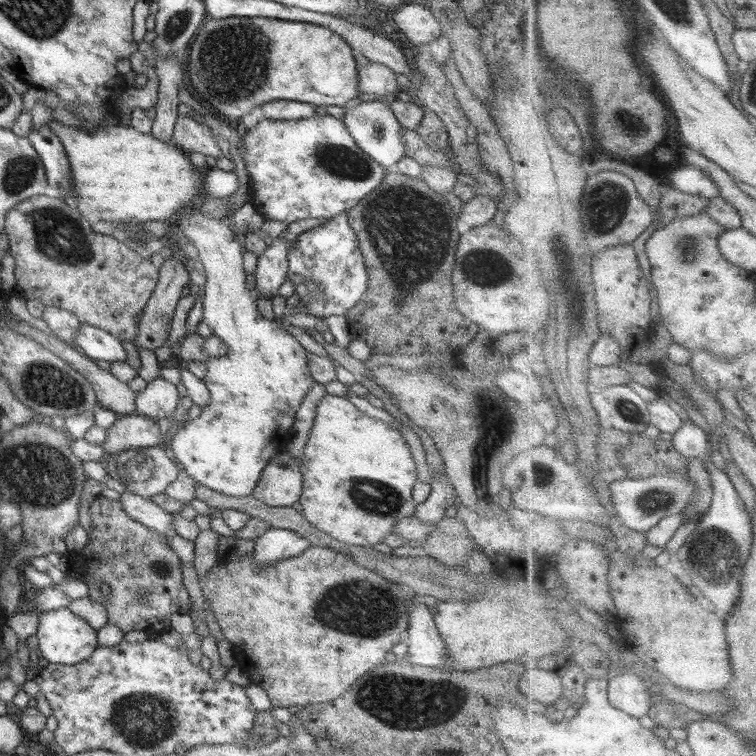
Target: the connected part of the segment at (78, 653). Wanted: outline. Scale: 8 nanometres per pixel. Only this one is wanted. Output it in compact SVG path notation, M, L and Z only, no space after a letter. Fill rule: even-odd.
M68 607L41 612L36 632L38 653L52 664L78 664L82 660L90 658L92 652L99 647L96 632L96 629L92 628L84 619L76 616Z

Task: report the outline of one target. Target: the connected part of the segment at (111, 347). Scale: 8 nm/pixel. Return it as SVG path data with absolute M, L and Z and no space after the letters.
M90 324L78 326L73 346L94 361L118 362L120 360L120 362L126 362L126 349L122 341L106 330Z

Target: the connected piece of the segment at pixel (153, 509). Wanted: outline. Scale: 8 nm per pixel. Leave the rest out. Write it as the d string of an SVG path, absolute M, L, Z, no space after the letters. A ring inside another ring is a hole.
M132 493L121 495L122 498L118 502L122 504L123 510L130 518L158 532L164 539L167 538L168 532L177 533L172 523L172 513L163 510L156 502Z

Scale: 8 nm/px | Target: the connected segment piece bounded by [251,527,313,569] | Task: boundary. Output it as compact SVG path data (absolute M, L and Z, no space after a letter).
M272 527L256 539L251 554L254 556L253 562L264 569L275 564L274 560L300 556L310 546L313 545L307 536Z

